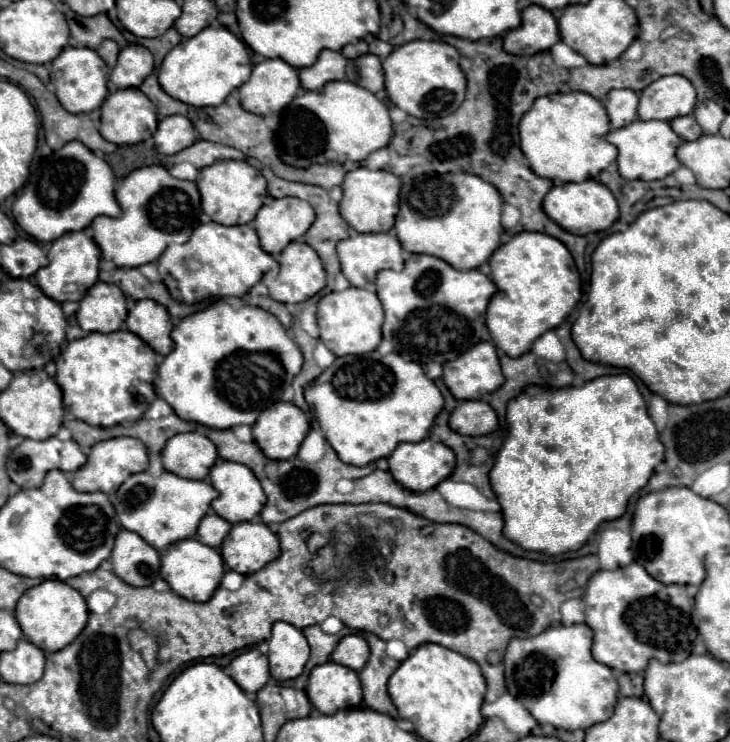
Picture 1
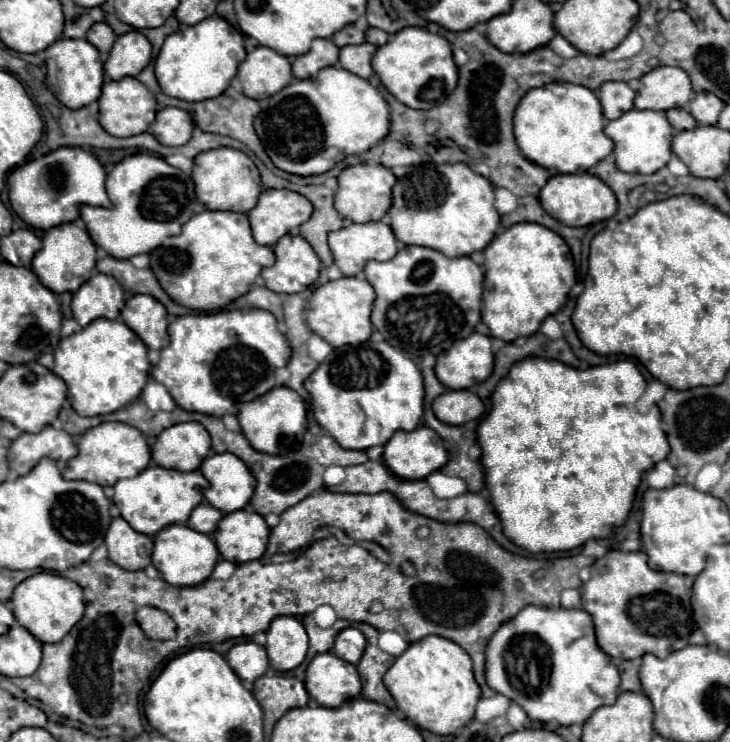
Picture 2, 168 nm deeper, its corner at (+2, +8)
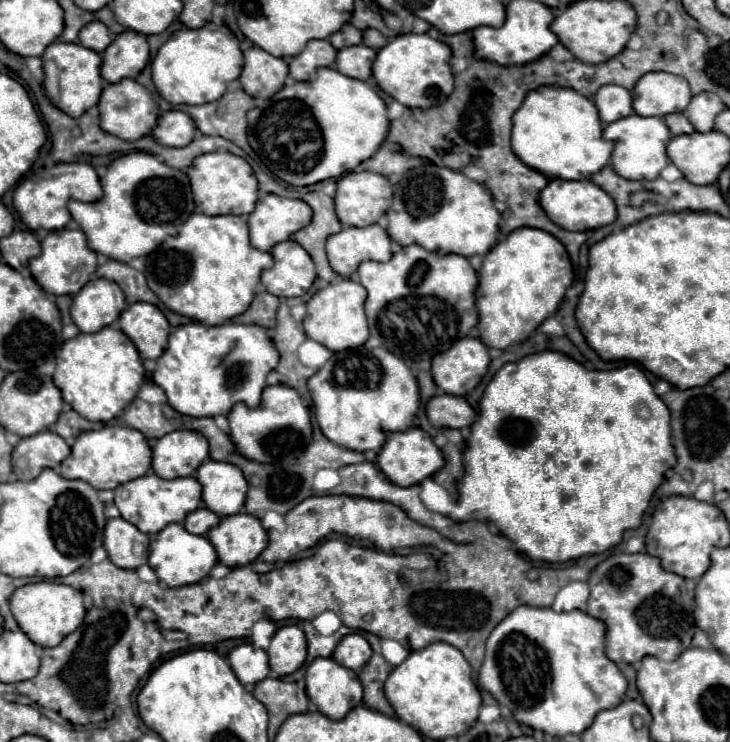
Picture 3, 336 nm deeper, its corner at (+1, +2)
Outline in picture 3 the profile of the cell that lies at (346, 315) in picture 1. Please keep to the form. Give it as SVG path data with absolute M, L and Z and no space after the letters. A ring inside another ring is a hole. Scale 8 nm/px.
M343 279L339 283L331 283L325 289L317 291L307 301L307 315L303 319L303 327L307 337L325 345L331 351L343 351L351 347L361 347L369 339L369 325L365 317L365 299L367 291L361 283L351 279Z

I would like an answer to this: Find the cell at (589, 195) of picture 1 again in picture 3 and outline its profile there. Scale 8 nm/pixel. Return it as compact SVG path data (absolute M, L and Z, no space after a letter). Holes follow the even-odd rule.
M551 179L549 185L541 191L539 197L541 207L545 209L547 217L567 229L567 231L589 231L589 229L599 229L605 227L609 223L615 221L617 211L615 211L615 203L613 199L595 183L591 183L589 179L585 181L565 181L565 179Z

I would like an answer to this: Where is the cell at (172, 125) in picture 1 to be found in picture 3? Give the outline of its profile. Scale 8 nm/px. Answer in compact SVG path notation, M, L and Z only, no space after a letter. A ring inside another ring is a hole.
M167 111L157 119L157 125L151 133L161 145L167 147L185 147L193 141L195 123L183 111Z

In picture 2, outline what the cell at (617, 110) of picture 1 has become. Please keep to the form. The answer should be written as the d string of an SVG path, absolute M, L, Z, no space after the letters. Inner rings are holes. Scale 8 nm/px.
M606 81L598 93L598 99L602 103L602 115L606 119L620 117L622 113L626 113L634 107L634 97L636 97L636 93L632 91L632 87L628 83Z

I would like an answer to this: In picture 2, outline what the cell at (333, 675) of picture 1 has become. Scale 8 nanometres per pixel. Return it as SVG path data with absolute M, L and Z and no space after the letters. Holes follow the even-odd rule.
M320 653L306 669L306 689L322 707L338 707L358 697L362 683L356 667L334 653Z

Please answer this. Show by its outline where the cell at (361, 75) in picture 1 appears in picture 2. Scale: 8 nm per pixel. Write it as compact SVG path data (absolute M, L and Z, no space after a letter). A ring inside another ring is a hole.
M360 43L360 45L346 45L340 49L340 65L344 65L346 71L370 79L374 75L372 71L372 55L376 53L376 45L370 43Z

